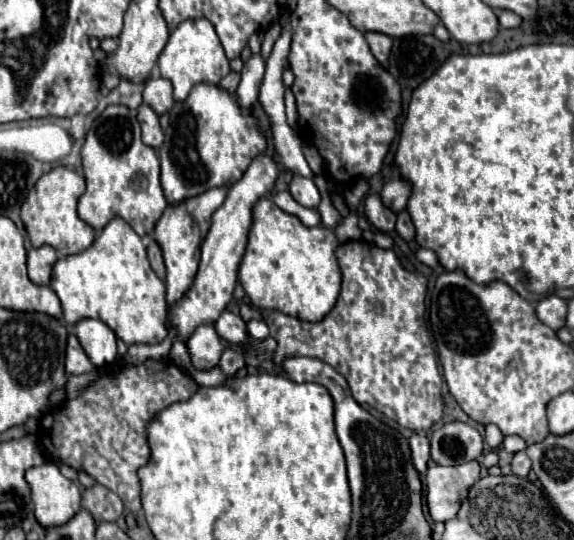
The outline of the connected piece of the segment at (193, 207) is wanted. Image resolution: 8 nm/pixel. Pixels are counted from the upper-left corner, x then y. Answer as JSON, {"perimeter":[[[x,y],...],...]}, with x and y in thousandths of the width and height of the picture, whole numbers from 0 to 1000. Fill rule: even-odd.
{"perimeter":[[[371,346],[361,357],[350,357],[343,365],[326,369],[322,376],[312,380],[294,380],[287,387],[287,394],[280,398],[280,406],[270,417],[267,428],[267,443],[280,454],[284,461],[284,476],[287,476],[287,491],[291,491],[291,513],[287,513],[287,528],[291,528],[291,561],[305,565],[336,528],[343,494],[347,494],[347,476],[343,465],[364,428],[368,417],[368,398],[375,394],[375,387],[382,387],[392,372],[395,361],[395,346]]]}

